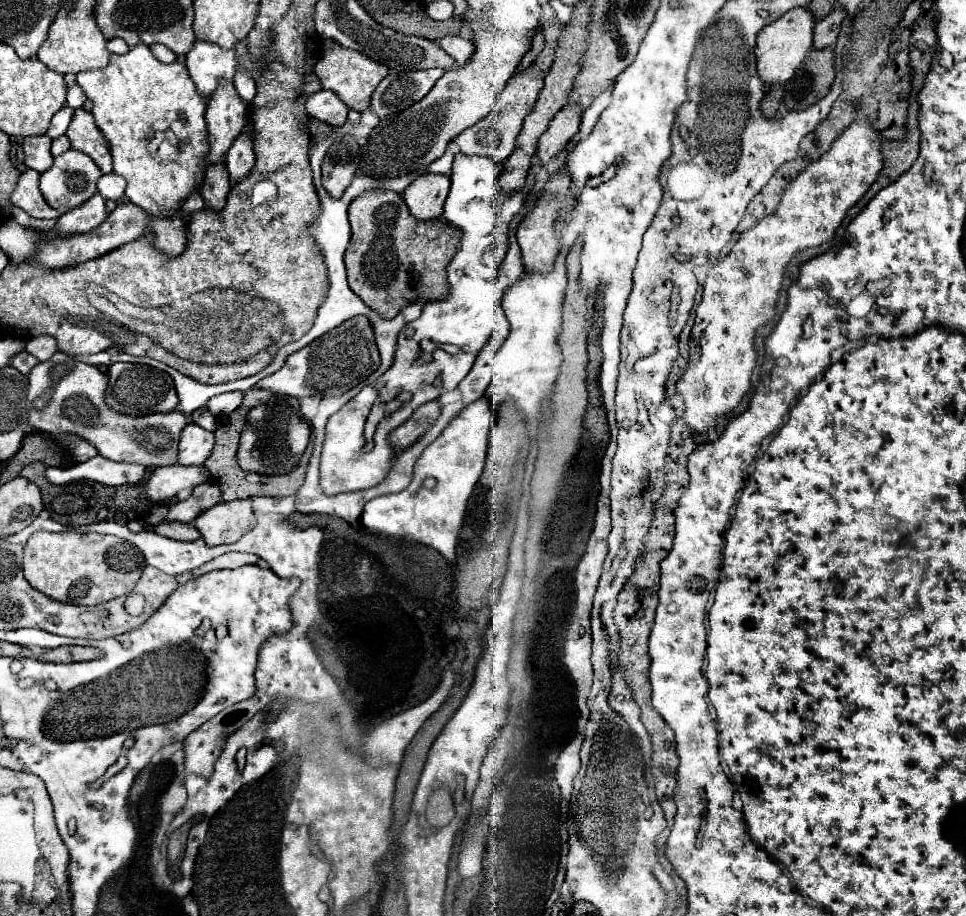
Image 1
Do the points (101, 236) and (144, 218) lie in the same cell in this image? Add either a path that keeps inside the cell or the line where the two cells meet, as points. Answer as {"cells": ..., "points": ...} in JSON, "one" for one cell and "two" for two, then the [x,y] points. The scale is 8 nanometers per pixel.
{"cells":"one","points":[[122,235]]}

